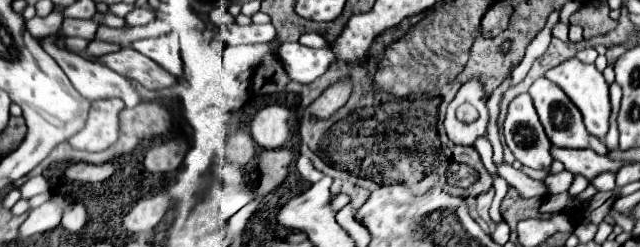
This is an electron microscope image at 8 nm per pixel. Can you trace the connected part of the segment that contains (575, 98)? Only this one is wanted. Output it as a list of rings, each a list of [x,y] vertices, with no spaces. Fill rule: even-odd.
[[[573,57],[573,59],[549,69],[545,73],[545,77],[549,81],[553,81],[555,85],[559,85],[567,93],[567,97],[577,105],[577,109],[583,115],[587,131],[591,135],[595,135],[597,139],[605,139],[605,135],[609,131],[609,119],[611,119],[611,101],[609,101],[609,85],[603,77],[603,73],[595,65],[585,65]]]

